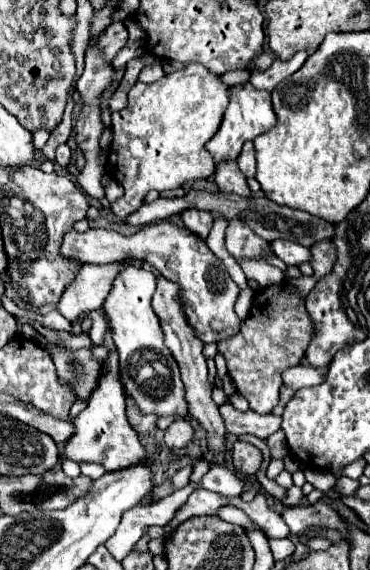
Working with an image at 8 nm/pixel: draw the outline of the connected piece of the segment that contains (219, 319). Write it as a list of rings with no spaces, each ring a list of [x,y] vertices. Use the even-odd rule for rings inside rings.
[[[168,221],[146,225],[130,237],[110,229],[88,229],[86,233],[72,229],[66,233],[60,251],[64,257],[96,265],[116,263],[128,257],[142,259],[150,263],[160,275],[180,285],[180,299],[184,303],[186,317],[204,343],[218,343],[220,339],[230,339],[240,331],[242,319],[234,311],[240,287],[230,279],[224,263],[208,249],[206,241],[186,229],[180,229]]]

